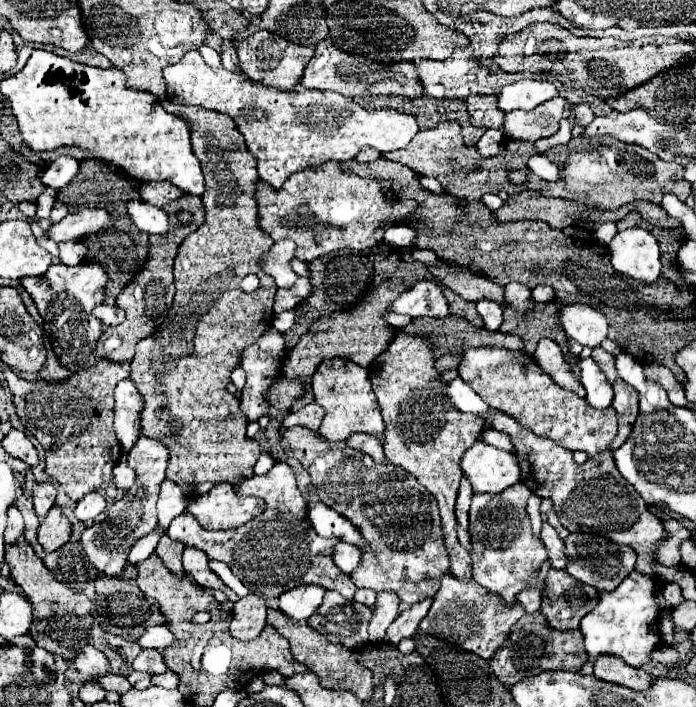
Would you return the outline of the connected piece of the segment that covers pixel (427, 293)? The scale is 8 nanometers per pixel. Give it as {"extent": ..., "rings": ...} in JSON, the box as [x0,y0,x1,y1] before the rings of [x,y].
{"extent":[391,281,451,319],"rings":[[[419,281],[409,291],[401,293],[391,309],[409,317],[433,317],[445,319],[451,315],[449,301],[443,295],[443,289],[437,281]]]}

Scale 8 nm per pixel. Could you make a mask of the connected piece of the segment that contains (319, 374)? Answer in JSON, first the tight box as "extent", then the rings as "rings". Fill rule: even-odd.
{"extent":[311,357,385,441],"rings":[[[335,357],[317,367],[311,387],[313,387],[315,403],[319,403],[325,409],[325,417],[319,427],[319,433],[327,441],[345,441],[353,433],[377,435],[383,441],[385,423],[381,417],[377,397],[371,389],[369,369],[357,367],[353,361],[349,361],[345,357]]]}

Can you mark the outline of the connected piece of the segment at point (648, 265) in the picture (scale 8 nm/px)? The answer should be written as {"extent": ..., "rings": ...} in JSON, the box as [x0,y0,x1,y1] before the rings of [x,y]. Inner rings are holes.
{"extent":[609,229,661,283],"rings":[[[625,229],[617,233],[609,243],[609,255],[617,273],[641,283],[653,283],[661,274],[657,241],[645,229]]]}

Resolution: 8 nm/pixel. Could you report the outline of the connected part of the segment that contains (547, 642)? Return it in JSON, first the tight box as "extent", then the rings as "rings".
{"extent":[489,611,587,691],"rings":[[[537,611],[537,613],[525,613],[511,627],[501,651],[497,651],[493,659],[489,659],[489,667],[495,673],[495,677],[503,683],[503,687],[509,691],[519,681],[539,675],[543,671],[579,671],[585,661],[587,659],[581,643],[581,633],[555,631],[545,623],[545,617],[541,617],[541,613]]]}

